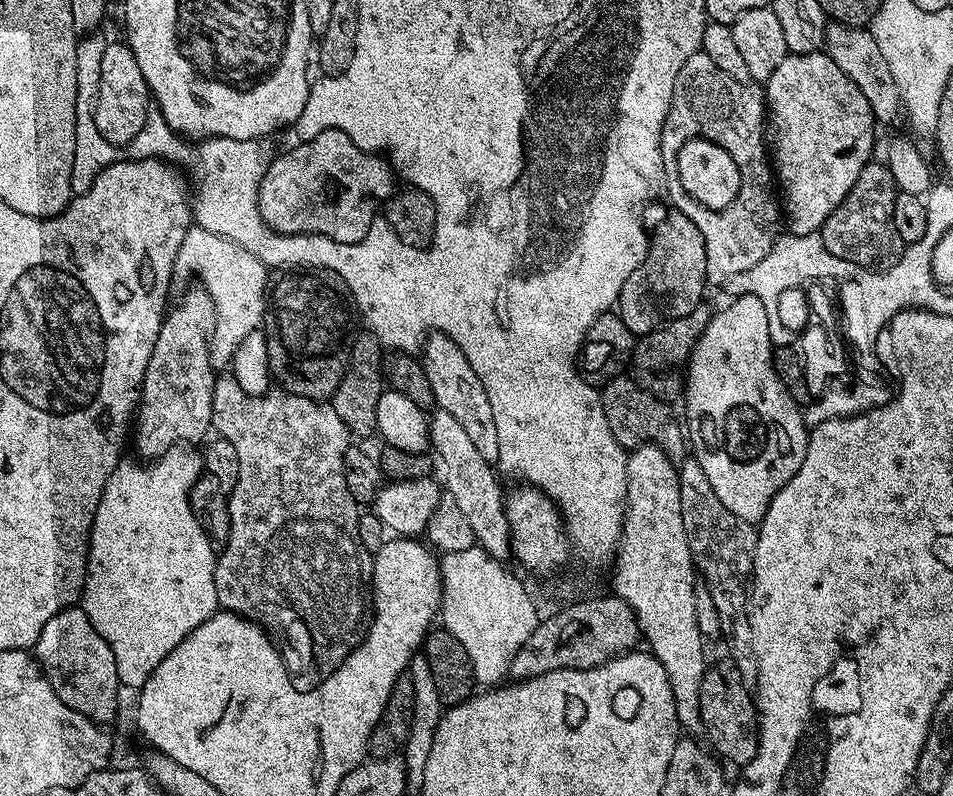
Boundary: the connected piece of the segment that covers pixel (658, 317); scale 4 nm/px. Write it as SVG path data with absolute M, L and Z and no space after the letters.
M668 210L668 213L657 222L656 229L651 229L648 251L643 253L640 265L624 278L615 307L626 328L639 338L662 324L668 324L671 320L677 320L693 312L705 299L704 288L706 289L707 284L706 246L702 234L698 234L698 226L694 226L694 222L686 218L686 214Z

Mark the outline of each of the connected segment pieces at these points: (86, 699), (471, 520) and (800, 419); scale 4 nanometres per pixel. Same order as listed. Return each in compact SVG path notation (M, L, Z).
M88 616L84 619L84 652L52 652L52 672L42 672L42 675L70 710L95 720L101 726L108 726L115 718L116 700L112 692L121 691L122 685L114 666L114 654L110 646L106 646L106 638L94 630Z
M436 408L428 416L428 443L435 460L435 471L440 471L439 483L446 495L454 498L454 503L462 509L470 530L474 530L477 545L496 560L507 561L512 556L512 531L504 509L506 492L505 489L500 489L501 477L498 472L496 477L496 472L492 469L495 467L489 460L482 458L474 441L468 437L466 430L462 430L462 425L441 408Z
M740 294L733 304L726 305L721 312L717 311L713 315L712 321L708 323L706 330L698 338L686 365L682 393L682 401L684 400L682 420L686 425L686 440L690 445L691 455L702 466L702 470L706 470L706 478L710 478L710 486L714 490L714 494L718 494L719 500L726 505L726 510L738 514L738 518L754 525L759 525L763 520L766 510L770 506L770 502L774 502L778 490L782 490L782 486L786 486L786 482L790 482L790 478L794 478L794 474L798 474L798 470L806 458L806 446L810 435L810 428L806 423L806 416L801 405L797 404L795 398L786 390L786 386L778 378L776 367L772 365L773 351L774 345L770 338L769 323L766 322L766 306L762 306L762 302L757 296Z

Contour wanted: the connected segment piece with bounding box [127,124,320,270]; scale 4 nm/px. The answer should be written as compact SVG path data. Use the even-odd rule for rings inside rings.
M160 124L160 140L140 140L140 144L129 142L132 152L140 152L140 160L167 160L169 164L186 173L190 181L190 203L194 224L208 230L212 234L220 235L230 242L248 251L256 259L260 259L268 270L291 270L294 268L315 268L316 243L318 234L302 234L301 236L287 236L281 232L272 231L272 227L262 218L260 213L260 183L270 163L270 156L264 153L260 140L235 140L210 136L197 139L189 143L181 138L169 124Z

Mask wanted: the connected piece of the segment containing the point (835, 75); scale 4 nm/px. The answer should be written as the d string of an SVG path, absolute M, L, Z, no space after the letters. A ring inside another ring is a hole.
M824 50L810 54L789 54L786 58L782 58L778 70L774 70L774 74L770 74L770 78L763 85L763 90L766 101L766 144L770 149L771 159L774 161L774 172L778 177L779 187L782 189L784 199L782 212L786 217L787 231L789 228L796 236L808 236L811 232L812 235L819 233L826 218L830 218L830 214L834 214L834 210L844 201L846 194L854 186L854 182L858 182L858 174L862 174L862 170L873 159L872 143L876 140L878 121L872 112L870 102L866 100L866 94L862 94L862 90L854 82L850 82L850 78L846 78L846 74L842 74L842 70L838 68L838 62L834 62L834 58L830 58L827 51Z

